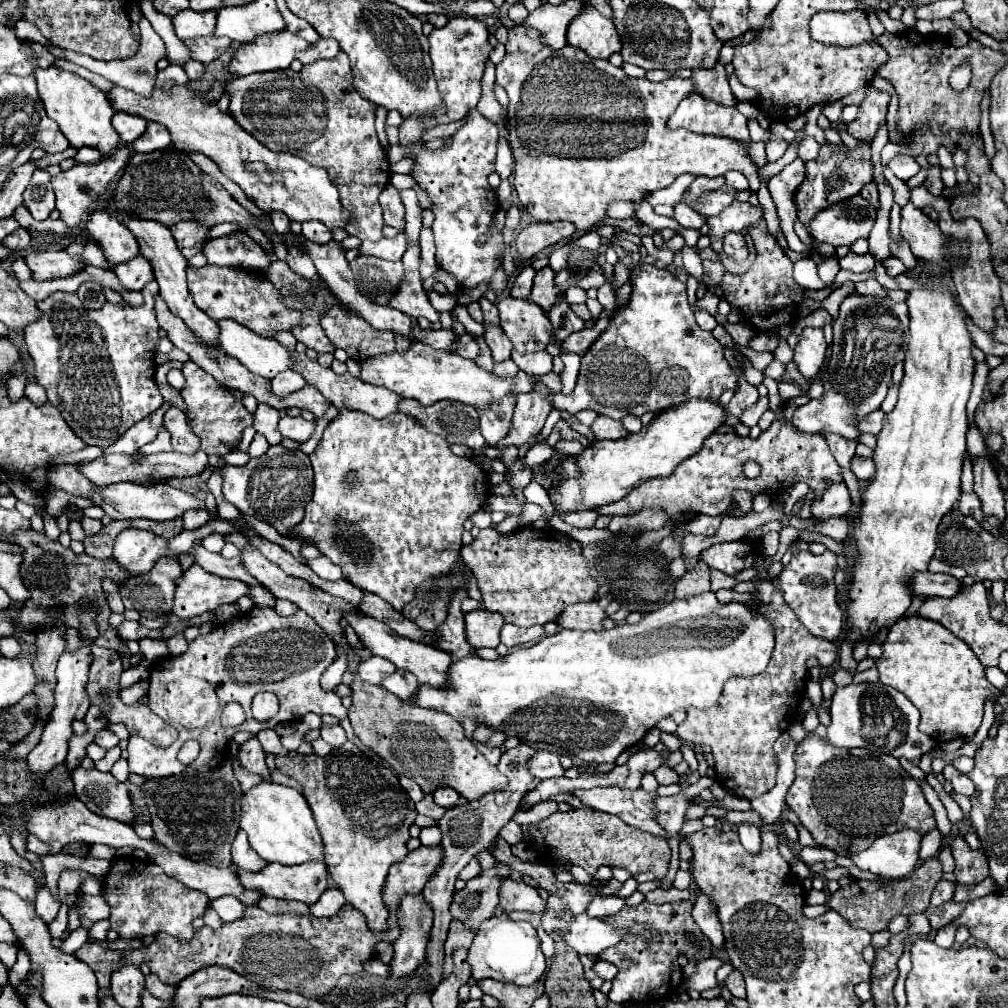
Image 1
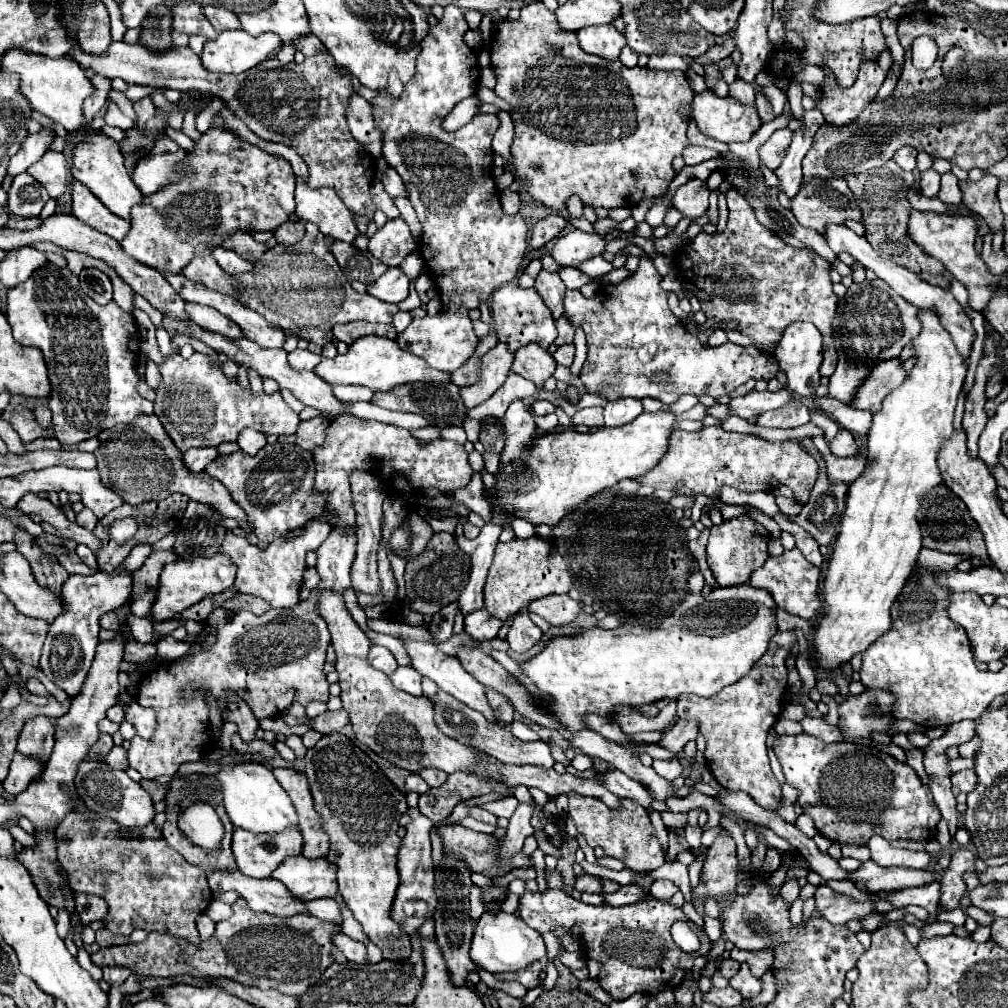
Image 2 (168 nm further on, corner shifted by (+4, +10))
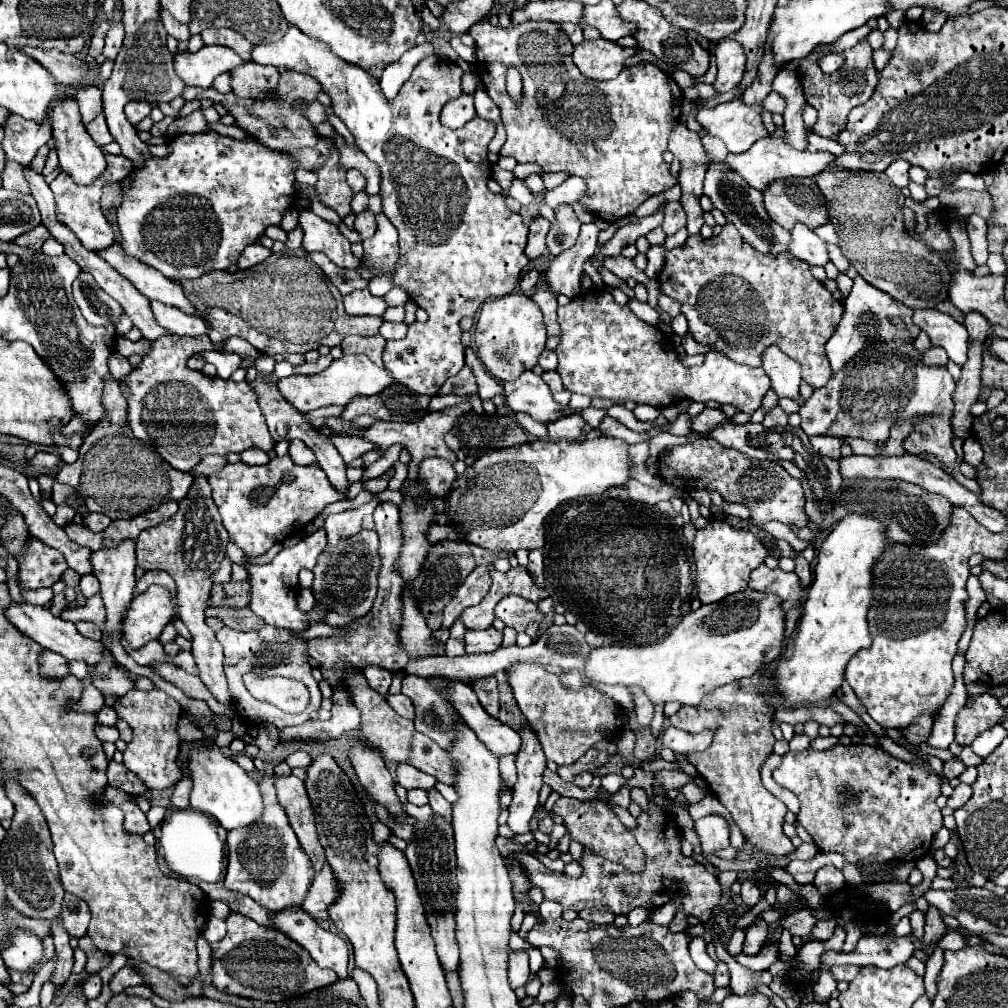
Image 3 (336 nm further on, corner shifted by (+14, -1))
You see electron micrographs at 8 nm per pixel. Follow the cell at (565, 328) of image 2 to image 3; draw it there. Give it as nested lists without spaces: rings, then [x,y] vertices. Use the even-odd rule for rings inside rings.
[[[545,350],[545,352],[541,354],[541,358],[539,358],[539,366],[543,368],[543,372],[555,370],[555,368],[557,368],[557,356],[555,356],[555,352]]]

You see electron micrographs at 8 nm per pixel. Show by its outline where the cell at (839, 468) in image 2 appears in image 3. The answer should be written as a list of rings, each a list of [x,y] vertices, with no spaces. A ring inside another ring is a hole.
[[[903,454],[903,456],[897,456],[897,458],[871,458],[871,456],[849,456],[849,458],[841,458],[841,476],[843,478],[895,478],[895,480],[913,482],[913,484],[921,486],[923,490],[929,490],[933,494],[941,494],[953,506],[965,508],[981,526],[985,526],[991,532],[1001,532],[1007,526],[1007,520],[1005,520],[1005,516],[1001,512],[985,506],[983,502],[979,502],[979,498],[973,492],[969,492],[967,488],[963,488],[947,472],[943,472],[941,468],[935,468],[931,462],[925,462],[923,458],[917,458],[913,454]]]

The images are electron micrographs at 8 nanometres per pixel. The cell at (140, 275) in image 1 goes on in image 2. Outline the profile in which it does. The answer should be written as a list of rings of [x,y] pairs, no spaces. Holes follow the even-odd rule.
[[[211,127],[211,131],[203,133],[201,139],[195,143],[195,151],[193,151],[193,153],[187,153],[187,159],[185,159],[183,167],[189,167],[191,171],[195,171],[195,173],[197,173],[197,179],[189,179],[189,181],[185,179],[185,181],[179,181],[179,183],[171,183],[171,185],[167,185],[165,189],[157,191],[155,195],[145,197],[141,205],[133,207],[133,211],[131,211],[131,217],[133,217],[133,219],[131,219],[131,231],[129,231],[127,239],[121,241],[121,247],[123,247],[123,251],[125,251],[127,255],[131,255],[133,259],[137,259],[139,263],[143,263],[143,265],[147,265],[147,267],[151,267],[151,269],[169,271],[169,273],[181,273],[183,267],[195,257],[195,249],[197,249],[197,255],[207,255],[207,253],[211,253],[215,247],[219,247],[221,241],[223,241],[227,235],[235,233],[237,229],[241,229],[241,231],[251,231],[251,229],[257,229],[257,231],[275,231],[275,227],[279,227],[281,223],[285,223],[285,221],[289,219],[289,215],[295,211],[295,197],[293,197],[293,191],[295,191],[295,175],[293,175],[291,163],[285,161],[283,157],[265,153],[263,149],[259,149],[259,147],[255,147],[255,145],[251,145],[251,143],[247,143],[247,141],[243,141],[243,139],[239,139],[239,137],[237,137],[235,133],[231,133],[231,131],[221,131],[221,129],[213,129],[213,127]]]

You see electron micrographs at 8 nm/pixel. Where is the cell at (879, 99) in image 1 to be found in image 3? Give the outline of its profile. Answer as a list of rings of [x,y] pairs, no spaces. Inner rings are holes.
[[[865,38],[861,42],[857,42],[853,48],[841,52],[845,62],[843,62],[839,72],[825,74],[819,68],[819,60],[821,60],[821,56],[831,54],[831,52],[833,50],[829,50],[829,52],[811,52],[807,58],[803,58],[799,62],[799,78],[803,82],[803,92],[805,92],[807,102],[819,112],[819,118],[817,118],[817,124],[813,126],[813,132],[823,136],[823,138],[835,140],[837,134],[845,128],[847,114],[851,112],[851,108],[855,108],[859,104],[865,104],[871,98],[871,94],[873,94],[873,90],[879,82],[879,76],[877,76],[877,70],[873,66],[873,58],[871,58],[873,50],[871,50],[871,46]]]

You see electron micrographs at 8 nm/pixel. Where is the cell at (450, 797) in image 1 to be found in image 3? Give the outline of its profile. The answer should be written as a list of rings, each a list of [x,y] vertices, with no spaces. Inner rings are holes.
[[[399,764],[397,766],[397,782],[407,790],[411,790],[411,788],[429,790],[429,788],[435,786],[435,780],[429,774],[421,772],[421,770],[417,770],[409,764]]]

